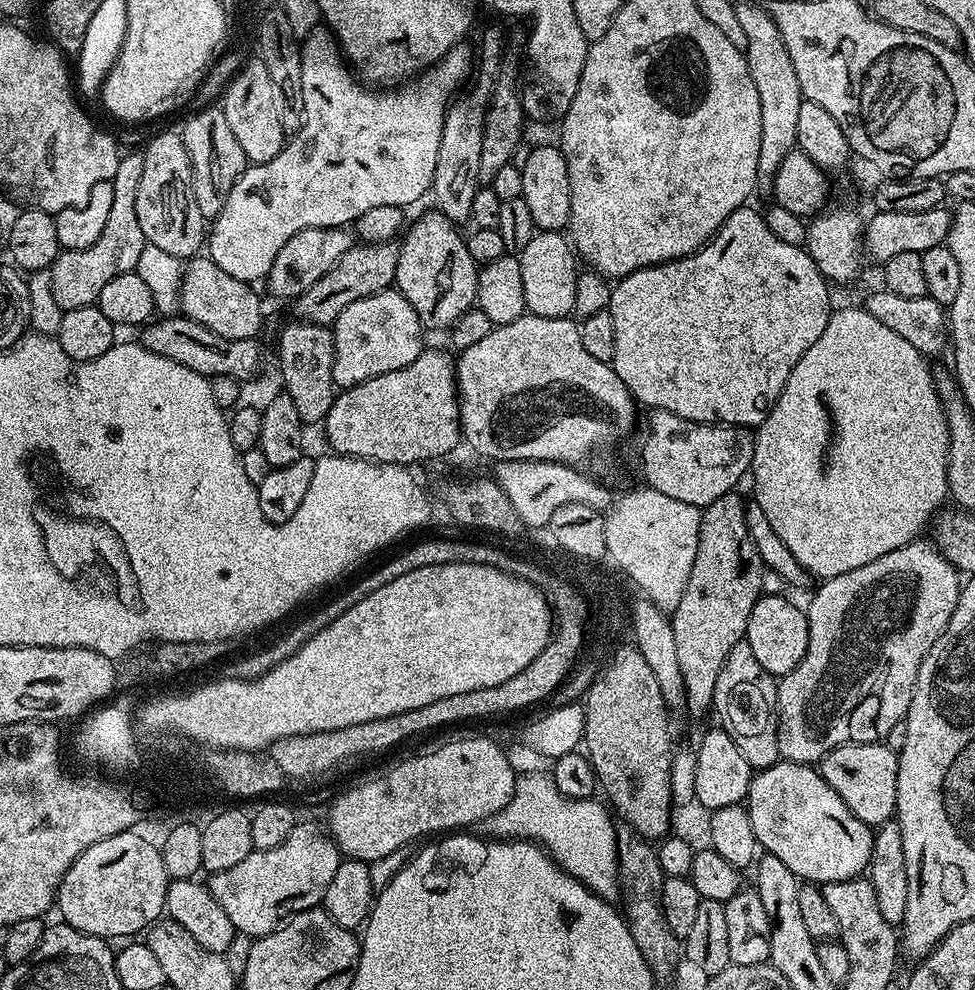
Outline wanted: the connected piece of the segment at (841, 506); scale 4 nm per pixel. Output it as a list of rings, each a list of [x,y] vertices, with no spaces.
[[[863,306],[856,308],[837,307],[826,322],[826,330],[822,330],[818,342],[798,358],[798,366],[790,370],[790,378],[786,378],[786,386],[775,406],[768,411],[768,416],[755,429],[754,458],[750,469],[750,481],[756,491],[754,502],[762,506],[762,514],[766,514],[766,522],[786,542],[786,550],[798,558],[798,562],[813,577],[820,576],[821,581],[834,578],[838,574],[846,574],[850,570],[858,570],[858,566],[866,566],[874,562],[874,558],[882,558],[899,548],[905,548],[913,543],[916,535],[929,527],[930,521],[941,509],[943,500],[949,499],[948,479],[946,478],[946,462],[948,461],[948,423],[940,395],[936,393],[936,382],[933,369],[928,369],[929,361],[906,338],[901,338],[878,322]]]

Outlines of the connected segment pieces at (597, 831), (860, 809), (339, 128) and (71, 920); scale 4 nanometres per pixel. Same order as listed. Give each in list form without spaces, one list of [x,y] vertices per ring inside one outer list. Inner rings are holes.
[[[532,772],[517,779],[516,793],[501,812],[490,817],[486,828],[496,838],[515,838],[543,846],[569,876],[581,880],[597,896],[612,898],[618,892],[617,825],[608,817],[609,809],[598,801],[596,798],[571,800],[560,793],[551,775]]]
[[[887,743],[843,744],[827,752],[819,761],[822,779],[846,802],[848,809],[862,823],[879,826],[889,823],[896,815],[898,798],[898,756],[888,749]]]
[[[323,31],[312,32],[300,49],[303,124],[285,143],[278,158],[245,167],[226,198],[226,206],[222,206],[216,219],[211,221],[206,236],[206,252],[214,263],[230,274],[230,278],[263,281],[270,266],[274,266],[278,250],[282,250],[282,246],[286,246],[298,230],[342,228],[359,220],[366,210],[374,210],[376,206],[404,208],[429,195],[434,166],[438,162],[438,142],[442,142],[444,113],[454,93],[461,87],[459,84],[464,79],[467,81],[473,71],[473,49],[471,52],[464,42],[457,44],[434,66],[433,76],[413,88],[377,90],[370,86],[366,89],[357,73],[346,63],[336,37],[331,31]]]
[[[125,830],[118,834],[114,834],[110,838],[106,838],[102,842],[94,842],[94,846],[90,846],[86,849],[86,851],[72,863],[70,870],[66,870],[66,874],[62,878],[60,889],[56,891],[54,904],[57,909],[60,907],[59,919],[63,921],[63,923],[69,924],[71,928],[77,928],[91,936],[102,936],[105,938],[113,938],[112,936],[128,936],[124,938],[132,938],[135,937],[132,936],[135,932],[141,931],[141,933],[143,933],[165,915],[165,900],[167,898],[167,888],[169,883],[170,881],[166,874],[166,866],[162,862],[162,854],[160,853],[160,850],[155,849],[154,846],[150,846],[149,843],[145,843],[143,839],[138,838],[138,835]]]

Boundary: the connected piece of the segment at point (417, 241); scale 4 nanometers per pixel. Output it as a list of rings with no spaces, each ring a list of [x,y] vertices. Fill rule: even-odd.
[[[438,210],[424,212],[407,229],[408,241],[400,244],[395,291],[400,292],[414,306],[425,329],[451,329],[474,307],[480,273],[474,258],[470,258],[467,239],[446,214]]]

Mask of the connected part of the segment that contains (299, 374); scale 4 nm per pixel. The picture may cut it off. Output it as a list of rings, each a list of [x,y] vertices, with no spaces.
[[[295,322],[288,324],[280,332],[280,376],[284,379],[283,391],[294,402],[298,409],[298,418],[305,424],[319,424],[336,401],[338,389],[334,384],[334,338],[331,327],[311,322]]]

